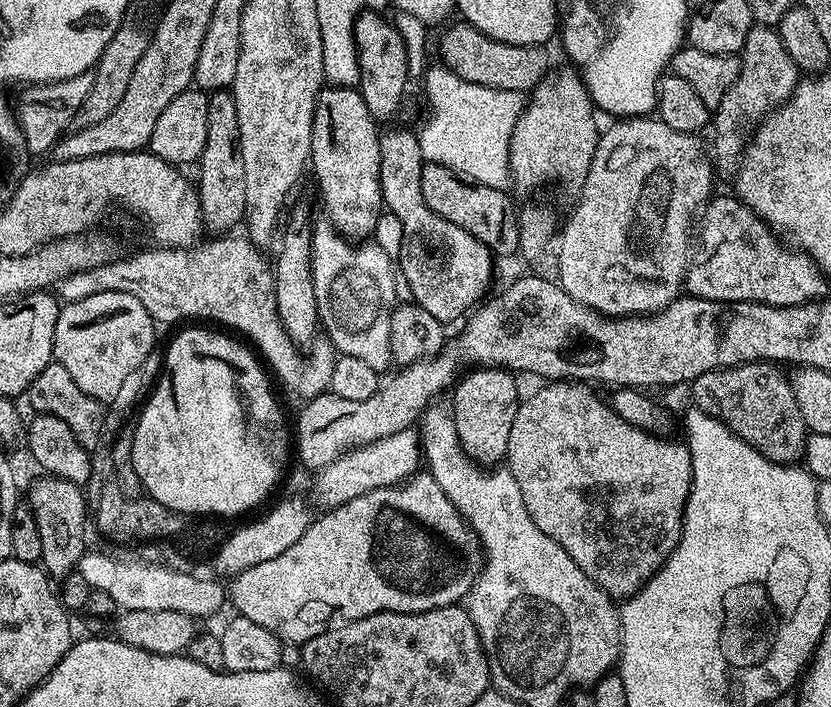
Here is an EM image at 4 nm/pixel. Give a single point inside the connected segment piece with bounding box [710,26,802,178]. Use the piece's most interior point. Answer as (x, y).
(767, 77)

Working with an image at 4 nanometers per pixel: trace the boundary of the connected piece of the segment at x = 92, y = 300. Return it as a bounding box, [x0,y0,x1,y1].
[52,292,156,402]

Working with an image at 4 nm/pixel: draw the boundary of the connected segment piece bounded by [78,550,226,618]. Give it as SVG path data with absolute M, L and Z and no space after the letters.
M85 551L81 556L78 571L86 582L90 582L92 590L102 590L102 594L110 594L114 598L117 609L129 612L130 610L178 610L180 614L186 614L193 618L200 616L212 616L223 604L226 604L226 588L219 584L221 581L203 580L192 572L179 572L178 570L166 570L162 566L150 566L143 564L138 558L132 560L119 560L116 556L107 556L104 552Z

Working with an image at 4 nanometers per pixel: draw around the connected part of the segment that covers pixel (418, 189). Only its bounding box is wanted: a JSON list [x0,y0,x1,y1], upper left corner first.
[380,128,494,322]

